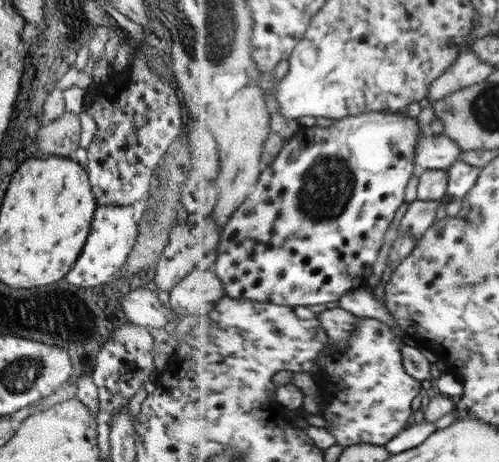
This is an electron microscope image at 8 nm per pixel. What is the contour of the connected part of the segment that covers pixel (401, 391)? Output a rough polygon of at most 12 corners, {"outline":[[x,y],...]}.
{"outline":[[363,318],[316,362],[340,446],[385,446],[424,394],[404,342]]}

